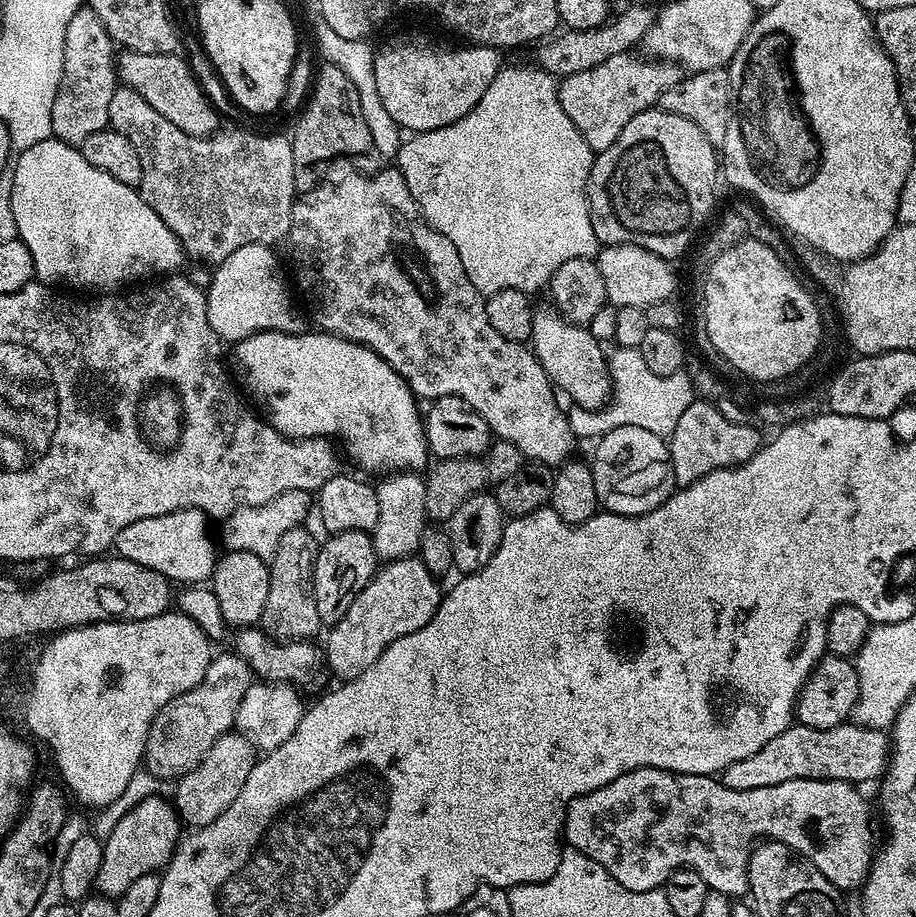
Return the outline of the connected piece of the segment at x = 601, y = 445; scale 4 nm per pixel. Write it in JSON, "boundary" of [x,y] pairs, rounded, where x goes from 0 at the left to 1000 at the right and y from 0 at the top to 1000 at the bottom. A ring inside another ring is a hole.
{"boundary":[[[679,465],[660,471],[650,484],[651,494],[647,495],[646,502],[644,501],[644,509],[648,517],[648,534],[655,544],[656,555],[674,563],[703,563],[729,546],[739,527],[726,477],[710,473],[710,469],[701,469],[701,465]]]}

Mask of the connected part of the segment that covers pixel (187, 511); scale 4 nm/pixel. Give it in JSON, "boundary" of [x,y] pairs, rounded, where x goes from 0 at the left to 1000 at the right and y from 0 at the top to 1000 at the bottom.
{"boundary":[[[192,554],[176,563],[142,569],[142,574],[138,574],[129,582],[126,601],[139,611],[164,617],[164,622],[172,622],[172,626],[189,634],[198,632],[195,636],[201,639],[226,634],[236,621],[238,601],[231,594],[231,585],[227,581],[228,564],[219,555],[218,559],[216,554]]]}

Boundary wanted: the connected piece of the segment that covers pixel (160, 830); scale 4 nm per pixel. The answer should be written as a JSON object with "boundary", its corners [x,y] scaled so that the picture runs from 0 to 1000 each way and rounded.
{"boundary":[[[175,868],[153,872],[122,903],[112,917],[111,944],[107,949],[104,972],[111,977],[128,979],[156,954],[174,952],[188,936],[198,915],[199,895],[191,880]]]}

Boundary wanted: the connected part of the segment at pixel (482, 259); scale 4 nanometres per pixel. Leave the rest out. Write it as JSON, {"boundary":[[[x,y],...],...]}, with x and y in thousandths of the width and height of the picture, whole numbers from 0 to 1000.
{"boundary":[[[550,72],[513,124],[491,137],[447,147],[430,179],[464,240],[496,264],[500,281],[523,318],[560,314],[576,321],[584,314],[593,315],[616,286],[650,280],[656,269],[644,242],[640,208],[647,173],[646,160],[614,120],[608,84],[584,72]]]}

